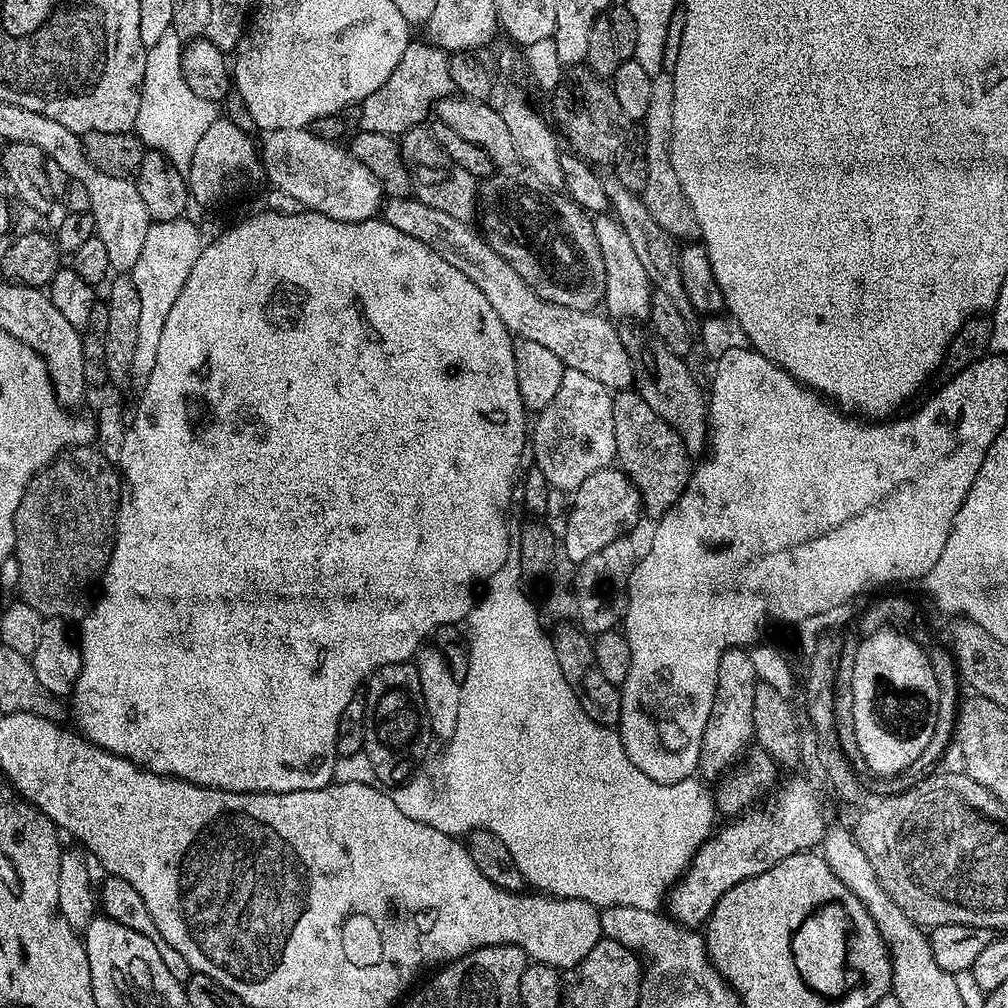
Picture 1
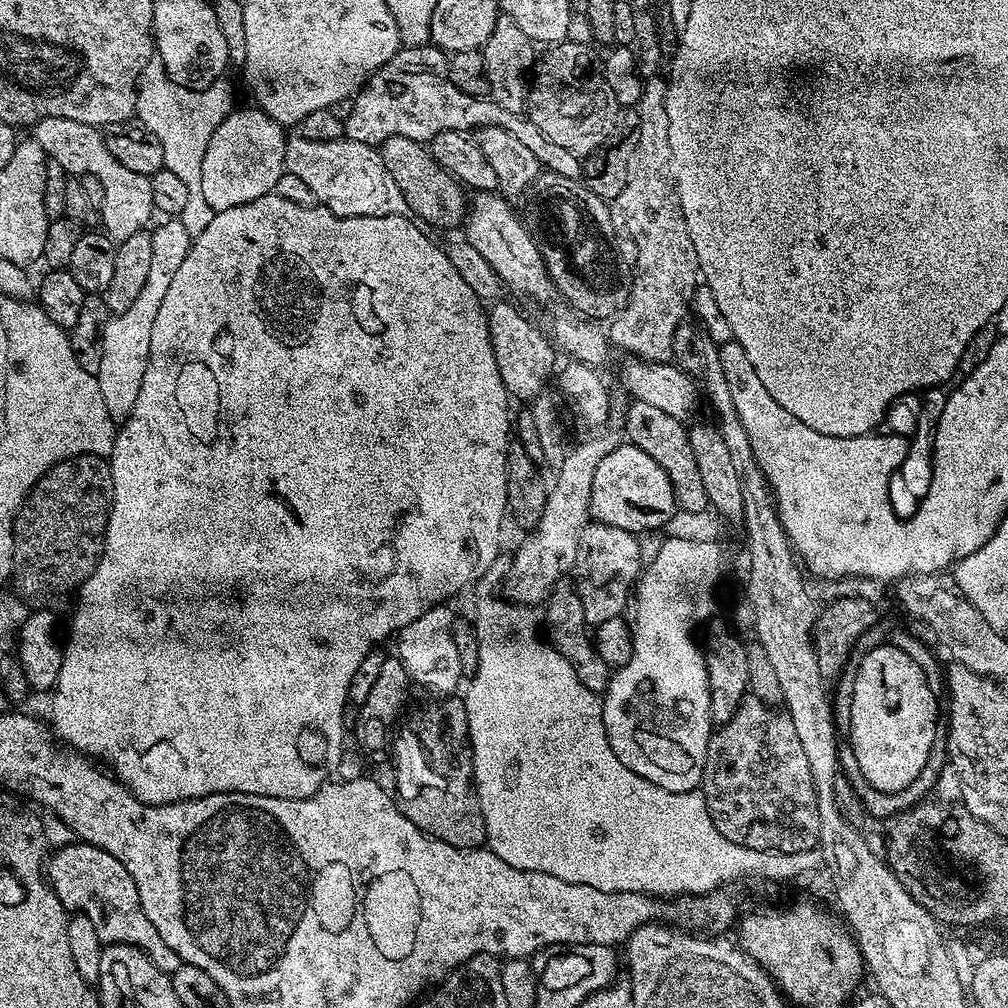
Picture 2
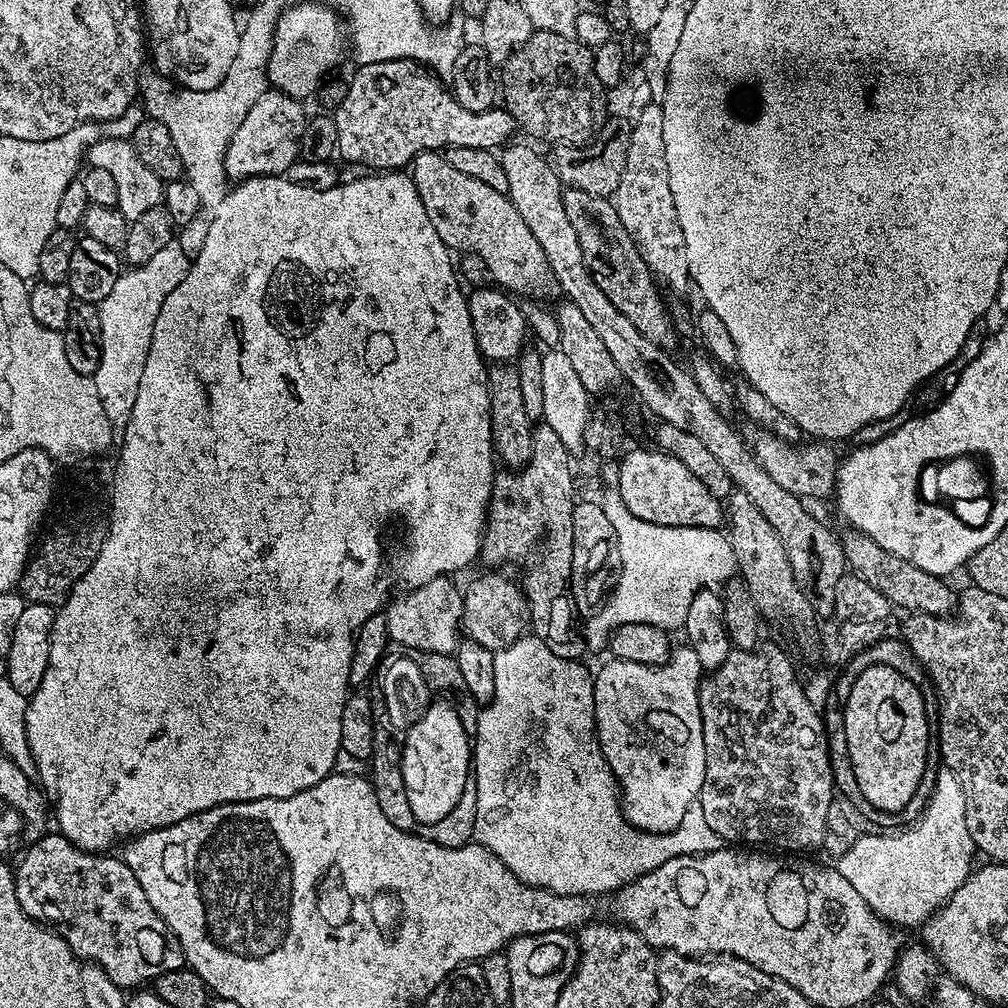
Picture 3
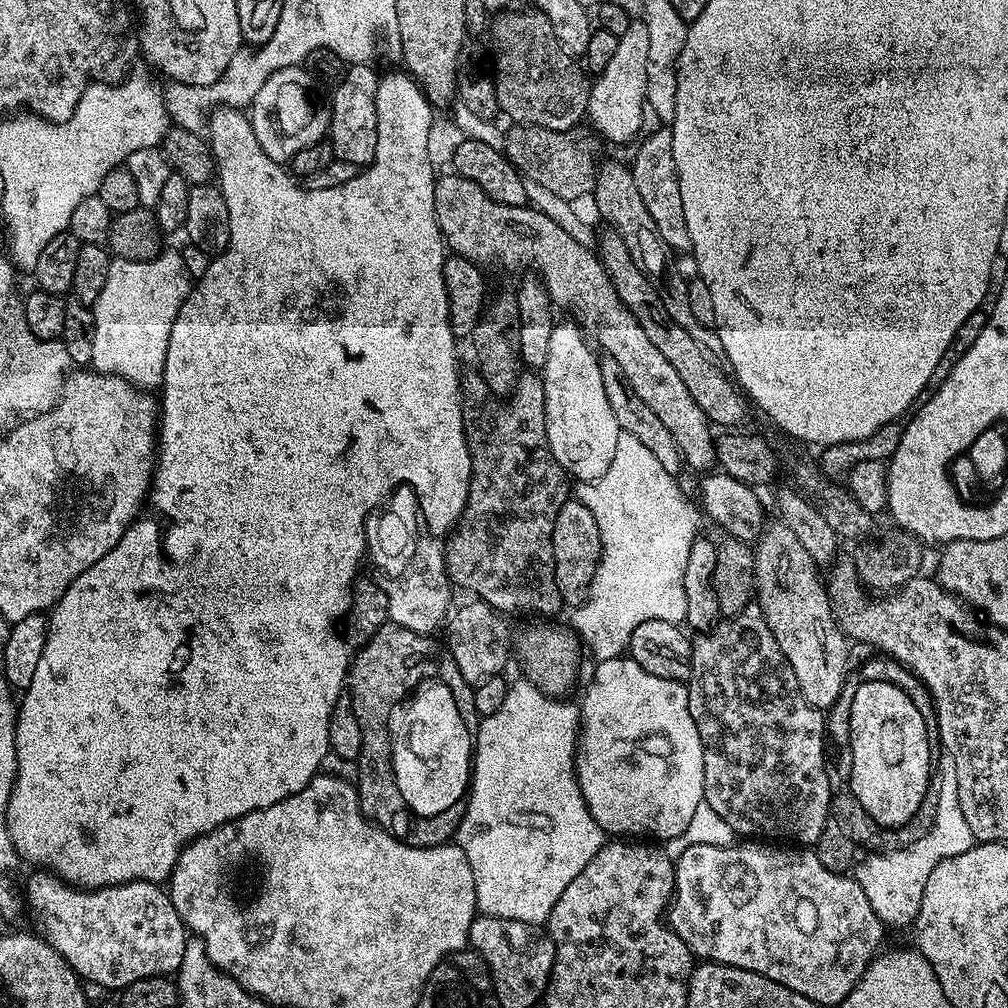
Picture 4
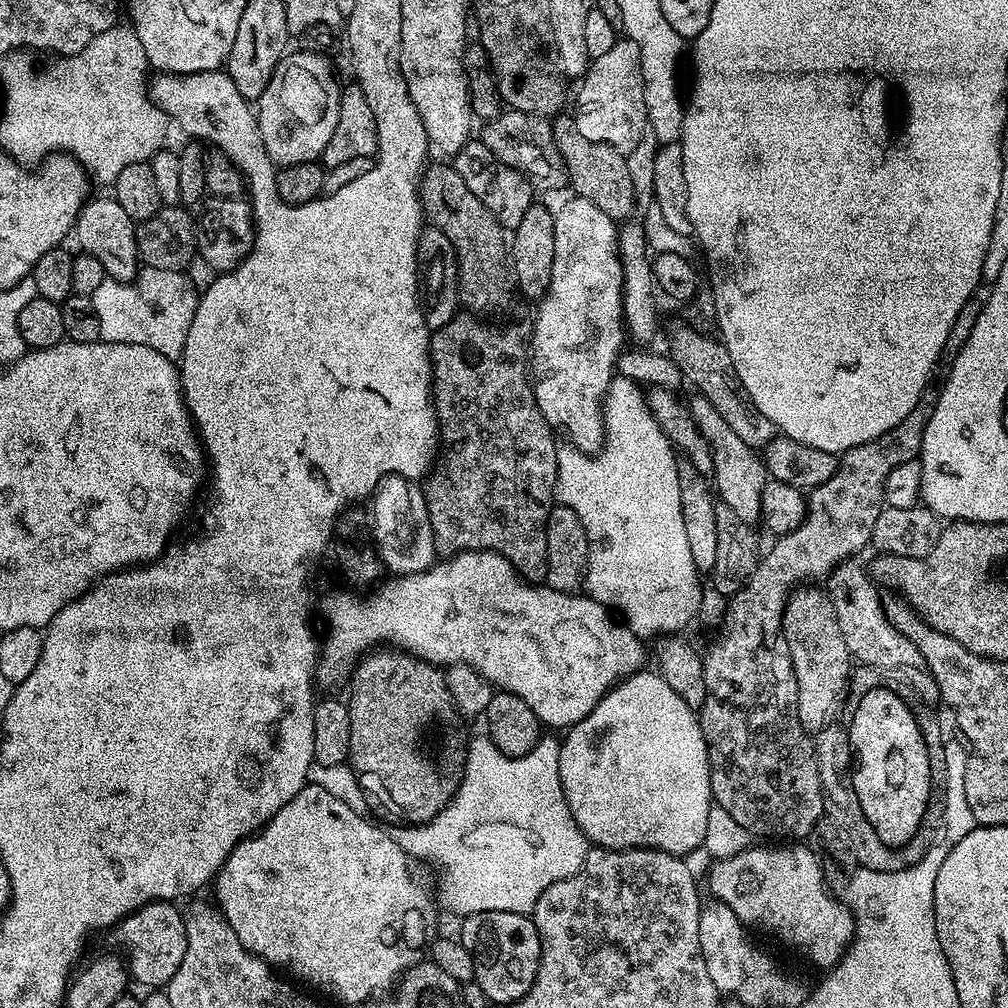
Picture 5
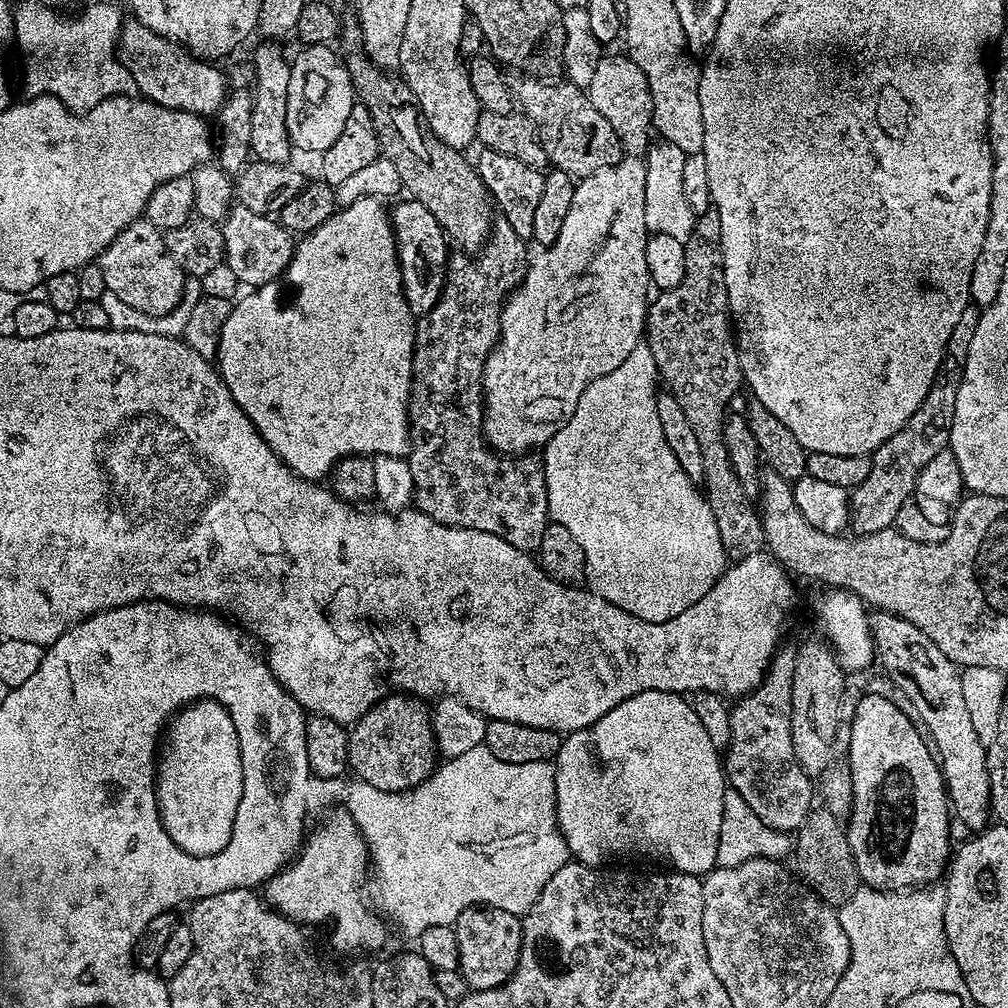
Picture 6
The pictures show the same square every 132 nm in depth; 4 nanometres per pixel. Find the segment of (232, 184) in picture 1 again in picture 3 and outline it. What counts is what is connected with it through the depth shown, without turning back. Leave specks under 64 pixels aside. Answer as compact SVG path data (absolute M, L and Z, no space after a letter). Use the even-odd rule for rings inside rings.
M269 90L250 106L250 114L242 118L242 126L226 150L224 165L226 174L233 181L247 180L250 176L279 176L287 173L288 167L295 164L300 155L300 136L304 133L305 106L299 99L284 92Z

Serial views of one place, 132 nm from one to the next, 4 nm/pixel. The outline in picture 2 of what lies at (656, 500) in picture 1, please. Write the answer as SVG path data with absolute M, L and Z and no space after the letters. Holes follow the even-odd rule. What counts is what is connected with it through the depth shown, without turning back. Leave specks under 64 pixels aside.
M641 400L629 403L628 413L624 416L624 432L627 443L638 446L638 450L650 454L662 470L666 470L666 478L670 478L670 486L676 495L676 502L681 513L709 511L708 495L702 487L702 477L698 475L698 462L694 462L694 454L690 454L688 428L670 414L665 414L655 406Z

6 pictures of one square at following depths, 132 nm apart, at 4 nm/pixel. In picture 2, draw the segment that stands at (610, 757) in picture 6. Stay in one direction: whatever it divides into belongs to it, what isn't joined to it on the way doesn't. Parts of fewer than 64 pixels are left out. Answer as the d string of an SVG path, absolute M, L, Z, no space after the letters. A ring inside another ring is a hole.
M676 536L673 540L668 540L656 552L656 557L652 561L647 561L646 567L638 577L638 583L634 588L634 604L636 600L636 617L631 617L630 631L632 633L632 657L630 662L626 662L621 668L615 669L611 673L608 687L602 693L602 718L604 719L604 729L608 735L610 746L614 754L618 754L622 766L630 766L634 774L654 782L654 786L662 786L662 790L671 792L691 792L701 787L704 779L704 763L706 762L706 750L708 740L712 737L714 725L710 718L710 682L706 674L704 665L704 654L698 640L692 637L692 631L696 624L703 625L711 621L717 615L716 612L716 587L720 584L720 575L724 572L724 552L712 540L683 540Z

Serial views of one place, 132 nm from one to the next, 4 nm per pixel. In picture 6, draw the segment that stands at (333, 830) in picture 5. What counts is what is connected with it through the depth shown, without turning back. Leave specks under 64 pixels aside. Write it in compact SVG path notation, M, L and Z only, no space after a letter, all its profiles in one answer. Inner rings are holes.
M332 810L328 817L307 833L306 839L298 855L287 866L280 869L267 881L268 896L266 900L276 911L287 916L289 920L301 925L332 923L332 944L340 952L356 952L359 948L380 948L384 944L385 921L371 907L364 905L364 896L360 891L364 888L364 879L370 876L370 857L368 843L358 830L354 818L349 812Z

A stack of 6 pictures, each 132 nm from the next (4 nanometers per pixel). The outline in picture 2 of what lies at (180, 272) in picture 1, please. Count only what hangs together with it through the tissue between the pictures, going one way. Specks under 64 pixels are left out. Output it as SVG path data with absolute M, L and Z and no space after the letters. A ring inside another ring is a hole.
M168 218L156 229L151 229L153 242L150 274L138 298L130 308L120 315L113 315L102 334L102 362L98 362L98 370L94 373L98 382L98 390L102 390L102 402L106 402L106 414L117 422L123 422L134 410L134 402L138 398L138 390L142 387L142 374L146 374L148 355L150 354L150 326L154 326L154 317L158 315L158 306L162 306L162 298L166 298L166 290L182 266L186 254L192 245L193 236L186 234L186 226L182 226L179 218Z

